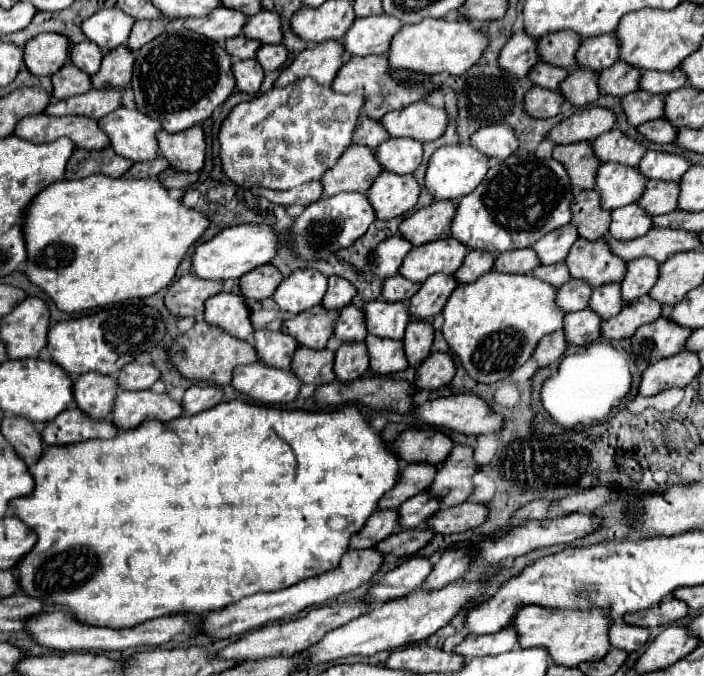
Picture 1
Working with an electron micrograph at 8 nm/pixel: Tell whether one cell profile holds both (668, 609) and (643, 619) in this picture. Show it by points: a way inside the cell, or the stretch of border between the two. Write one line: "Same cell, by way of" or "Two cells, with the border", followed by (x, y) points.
Same cell, by way of (655, 618)

